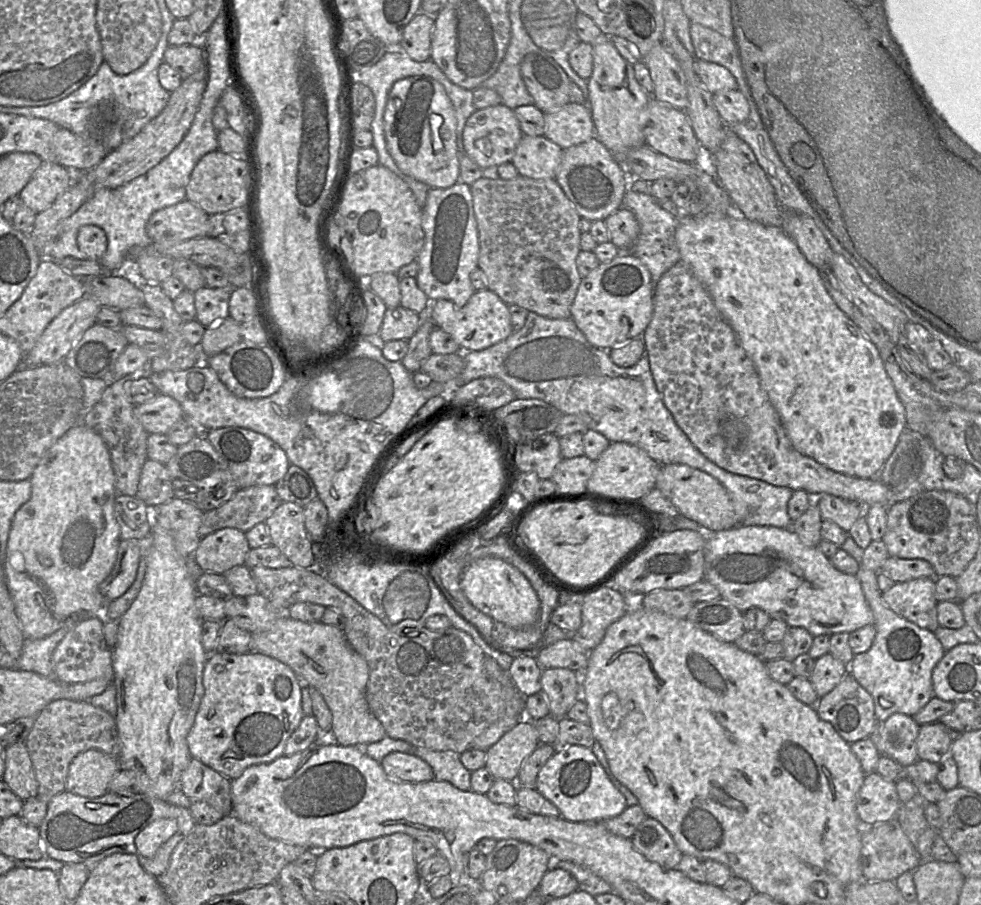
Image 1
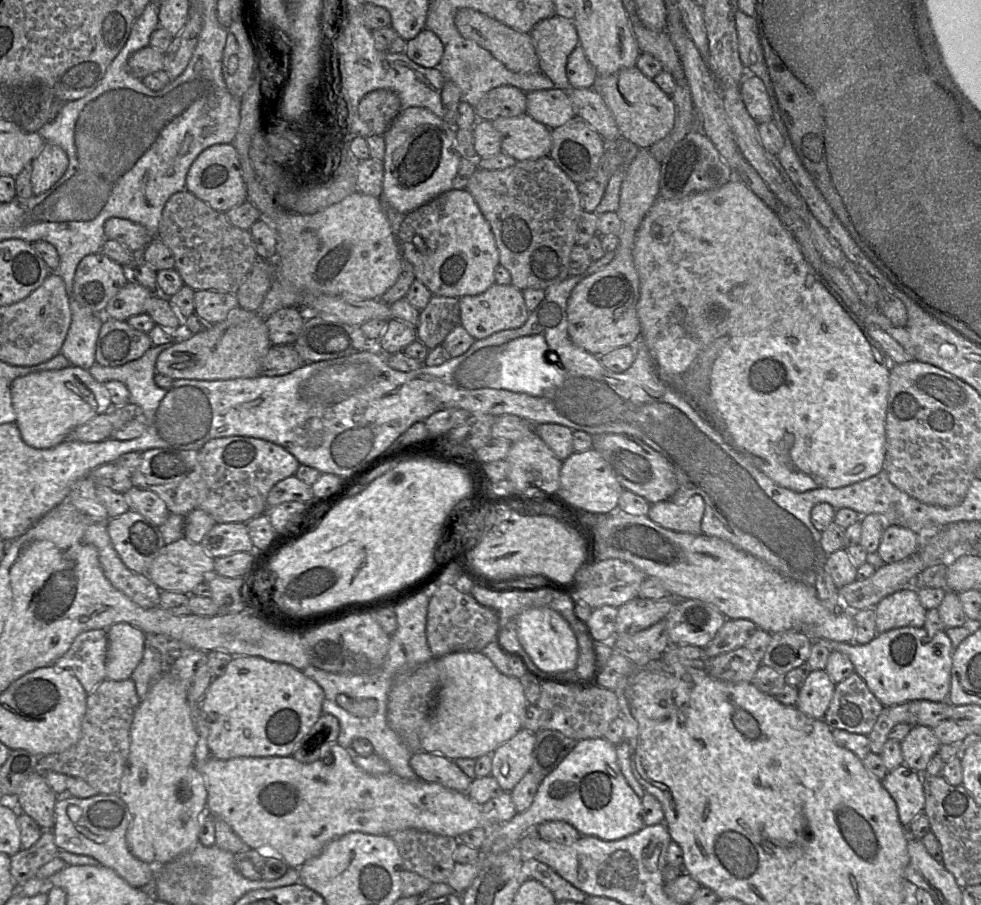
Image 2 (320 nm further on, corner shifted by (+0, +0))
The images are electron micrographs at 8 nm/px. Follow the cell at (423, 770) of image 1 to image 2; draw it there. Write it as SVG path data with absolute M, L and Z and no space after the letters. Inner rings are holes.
M414 752L409 764L419 780L457 792L467 793L472 782L453 760L438 753Z

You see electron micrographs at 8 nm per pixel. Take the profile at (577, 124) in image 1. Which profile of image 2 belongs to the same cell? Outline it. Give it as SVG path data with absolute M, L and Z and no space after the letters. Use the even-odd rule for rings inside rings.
M556 87L526 93L526 113L550 129L575 116L568 90Z

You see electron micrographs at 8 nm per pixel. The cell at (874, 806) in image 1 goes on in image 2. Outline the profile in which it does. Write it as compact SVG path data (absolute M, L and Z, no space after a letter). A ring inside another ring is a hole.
M901 764L881 780L896 803L899 819L904 827L908 827L915 818L923 814L923 774Z

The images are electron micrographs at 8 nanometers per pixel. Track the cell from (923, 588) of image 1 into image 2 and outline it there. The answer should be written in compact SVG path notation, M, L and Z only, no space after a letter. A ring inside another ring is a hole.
M905 587L882 599L875 607L877 634L903 627L924 627L927 610L914 587Z

